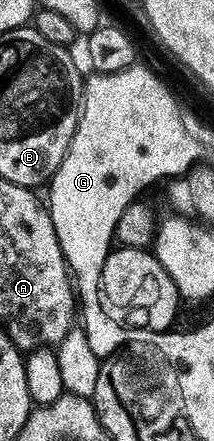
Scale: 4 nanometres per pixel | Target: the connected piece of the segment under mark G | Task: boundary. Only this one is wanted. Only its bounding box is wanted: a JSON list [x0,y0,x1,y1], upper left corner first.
[47,66,198,288]

